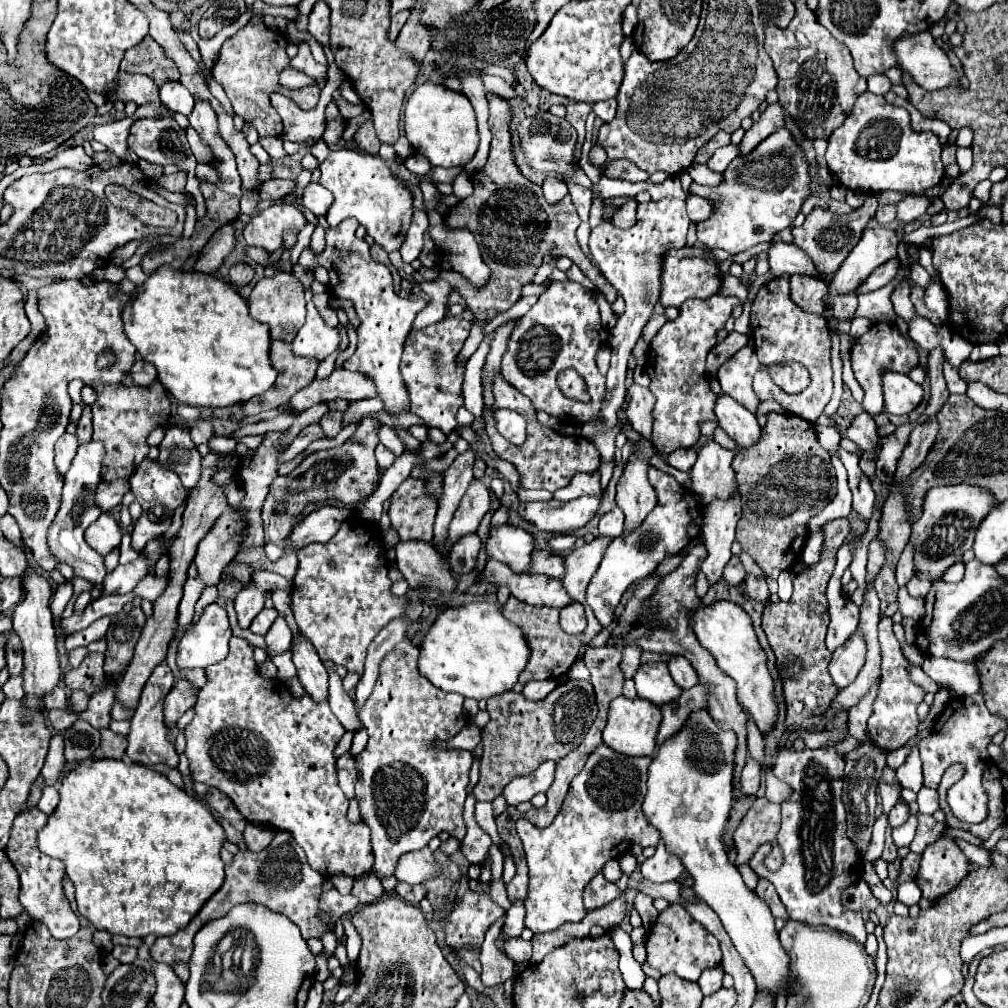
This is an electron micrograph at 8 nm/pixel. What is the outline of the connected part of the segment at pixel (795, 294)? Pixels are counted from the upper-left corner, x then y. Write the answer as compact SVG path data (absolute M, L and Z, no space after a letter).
M792 275L790 289L792 289L792 299L800 309L808 313L818 313L818 315L826 311L828 285L822 279L814 279L806 275Z

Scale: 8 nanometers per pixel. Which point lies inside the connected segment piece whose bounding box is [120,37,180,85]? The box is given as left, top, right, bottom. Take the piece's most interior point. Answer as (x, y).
(148, 58)

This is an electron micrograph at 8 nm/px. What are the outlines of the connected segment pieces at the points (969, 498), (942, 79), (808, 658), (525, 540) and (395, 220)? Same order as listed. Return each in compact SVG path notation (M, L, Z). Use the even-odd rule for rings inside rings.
M964 483L948 487L932 487L926 495L922 519L918 519L918 523L914 523L912 527L912 543L916 547L914 553L916 577L936 581L950 565L962 561L962 553L972 549L980 521L996 507L996 503L998 501L994 493L984 487L972 487Z
M928 31L912 37L906 35L906 39L894 43L894 49L898 55L898 67L908 71L914 81L928 91L948 89L958 85L962 79L950 63L948 53L932 39Z
M834 519L826 523L824 527L826 543L822 551L822 559L818 565L808 567L802 575L794 577L794 593L788 603L770 603L762 615L762 629L768 637L768 643L772 651L776 653L776 663L780 677L784 677L784 699L788 705L786 725L794 727L800 725L804 719L812 715L824 713L832 699L838 693L838 687L834 685L828 663L832 659L832 653L824 645L826 627L828 627L828 603L826 603L826 583L834 571L836 563L836 551L842 547L850 533L850 521Z
M510 525L492 529L490 539L486 543L486 551L494 559L506 563L516 575L532 571L530 557L534 551L534 541L532 541L532 535L528 535L522 529L516 529Z
M354 149L332 151L320 165L320 185L324 185L334 195L334 203L326 215L330 227L336 227L346 217L358 219L374 243L382 245L388 253L398 251L404 235L412 221L412 193L400 185L390 167L374 155L366 155Z

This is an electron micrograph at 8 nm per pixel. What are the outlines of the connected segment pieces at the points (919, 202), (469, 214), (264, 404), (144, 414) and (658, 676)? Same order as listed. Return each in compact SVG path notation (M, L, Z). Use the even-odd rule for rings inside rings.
M904 197L898 203L898 219L902 223L910 223L916 217L924 215L926 209L928 209L928 205L930 205L930 199L928 197Z
M488 95L490 103L490 129L492 129L492 147L486 167L480 173L472 175L474 193L460 201L458 205L450 207L446 215L446 223L450 227L468 227L474 237L478 239L478 245L482 249L482 257L486 259L486 265L492 269L492 277L488 285L482 291L474 291L462 275L454 271L446 271L446 267L440 269L440 277L446 279L456 293L460 293L468 305L468 309L474 313L480 321L492 321L498 313L510 309L522 295L522 287L530 283L532 275L542 263L544 255L552 257L572 257L574 263L580 267L580 271L596 285L596 289L606 297L606 301L612 305L618 297L614 287L604 279L604 275L598 271L598 267L592 265L592 261L582 253L578 241L576 241L576 227L580 225L578 213L572 203L546 203L542 189L528 179L524 179L514 165L512 149L510 149L510 105L498 97Z
M280 339L272 341L270 359L272 359L272 365L278 369L278 381L272 389L268 389L266 393L262 393L242 405L246 415L256 415L260 411L268 411L268 409L286 405L296 391L306 387L306 383L310 383L316 377L316 369L320 365L318 359L296 357L292 353L290 343L280 341Z
M154 383L150 387L126 387L126 385L94 385L96 393L98 393L98 401L92 405L92 421L94 421L94 441L102 441L104 443L104 459L102 459L102 479L112 481L112 479L120 479L120 477L130 477L136 469L136 465L148 455L148 445L146 445L146 437L150 435L152 429L158 427L160 419L166 419L166 413L162 411L170 411L170 399L166 389L160 383Z
M648 663L634 675L636 691L640 699L648 699L656 705L678 701L682 689L672 681L666 663Z

